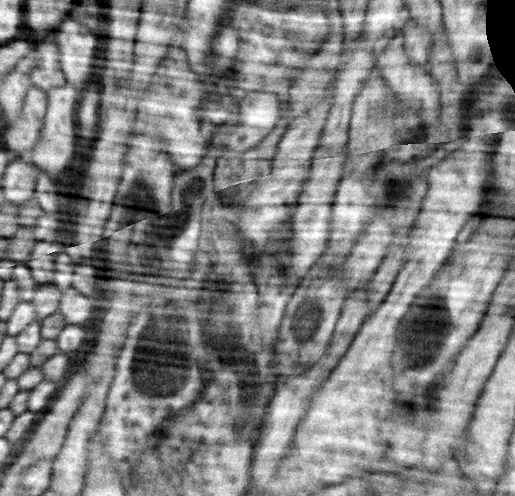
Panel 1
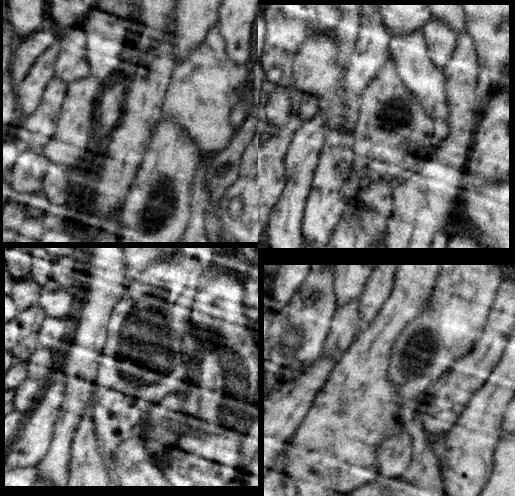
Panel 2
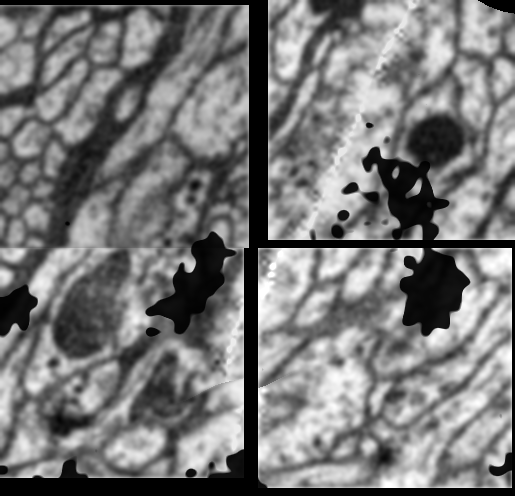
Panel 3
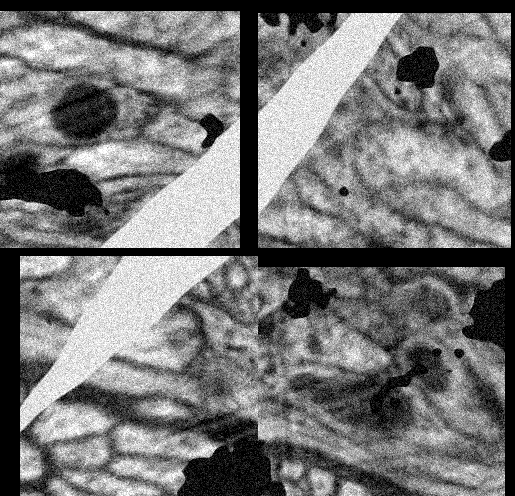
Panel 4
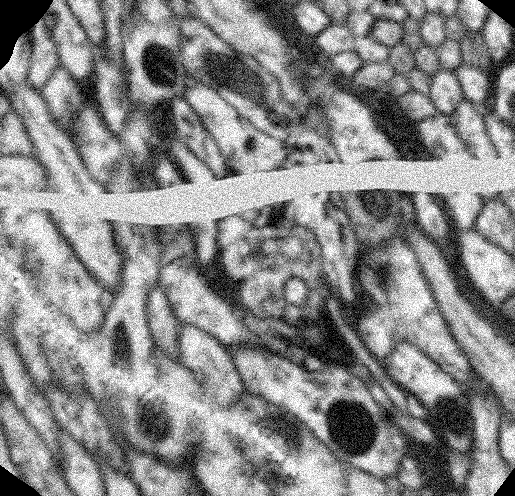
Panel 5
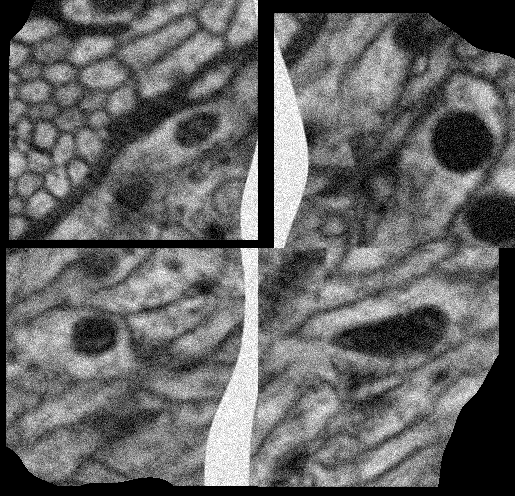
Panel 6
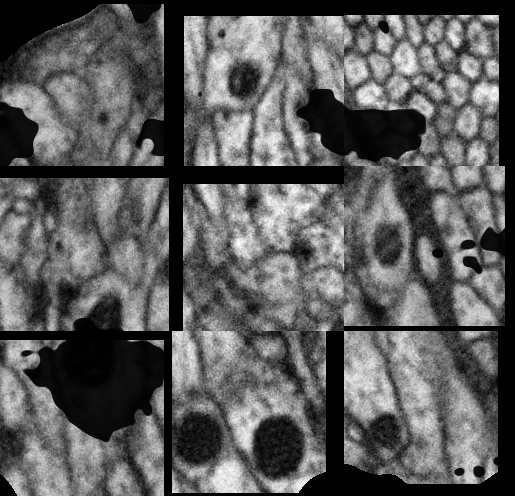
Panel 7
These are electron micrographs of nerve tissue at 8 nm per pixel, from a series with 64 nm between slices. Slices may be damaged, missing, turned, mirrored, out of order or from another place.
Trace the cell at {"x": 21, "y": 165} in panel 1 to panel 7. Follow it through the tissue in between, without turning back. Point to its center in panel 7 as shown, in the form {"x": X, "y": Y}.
{"x": 465, "y": 173}

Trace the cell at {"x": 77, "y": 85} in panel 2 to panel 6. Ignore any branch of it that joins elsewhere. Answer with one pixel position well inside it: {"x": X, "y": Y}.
{"x": 178, "y": 68}

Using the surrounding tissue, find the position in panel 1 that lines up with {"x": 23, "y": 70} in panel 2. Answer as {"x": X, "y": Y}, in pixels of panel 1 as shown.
{"x": 3, "y": 80}

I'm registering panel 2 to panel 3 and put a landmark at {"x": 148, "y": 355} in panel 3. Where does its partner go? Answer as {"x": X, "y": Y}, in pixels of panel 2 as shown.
{"x": 215, "y": 365}

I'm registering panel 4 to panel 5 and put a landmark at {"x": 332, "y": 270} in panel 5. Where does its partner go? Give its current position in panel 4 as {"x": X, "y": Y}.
{"x": 217, "y": 313}

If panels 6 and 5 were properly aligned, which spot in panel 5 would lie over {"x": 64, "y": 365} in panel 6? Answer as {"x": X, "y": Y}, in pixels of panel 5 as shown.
{"x": 132, "y": 39}

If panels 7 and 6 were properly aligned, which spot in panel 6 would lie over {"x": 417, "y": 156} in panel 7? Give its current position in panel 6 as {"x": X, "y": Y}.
{"x": 90, "y": 125}

